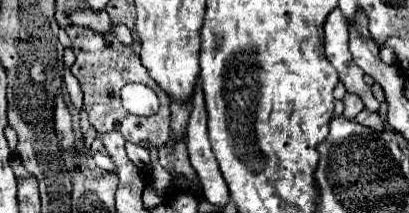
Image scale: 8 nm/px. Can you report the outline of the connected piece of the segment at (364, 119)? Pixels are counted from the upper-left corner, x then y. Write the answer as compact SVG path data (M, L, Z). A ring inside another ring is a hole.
M365 109L355 117L355 121L359 125L365 125L365 127L373 129L373 131L383 131L385 129L385 121L381 119L381 115L379 113L367 113Z

